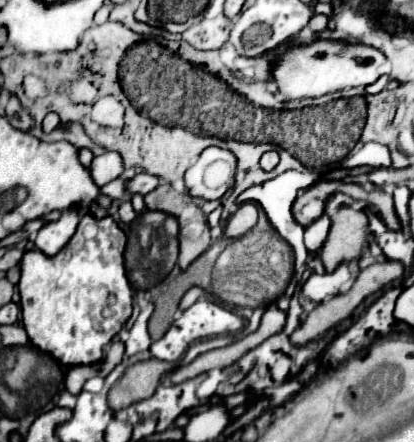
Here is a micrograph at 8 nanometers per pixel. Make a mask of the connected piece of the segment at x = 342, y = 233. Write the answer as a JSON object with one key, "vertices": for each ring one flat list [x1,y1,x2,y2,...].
{"vertices":[[341,205,331,217,327,241,319,249,323,267,331,271,335,269,335,265,339,265,339,261,357,259,367,239,367,215,363,211,355,211,347,205]]}

